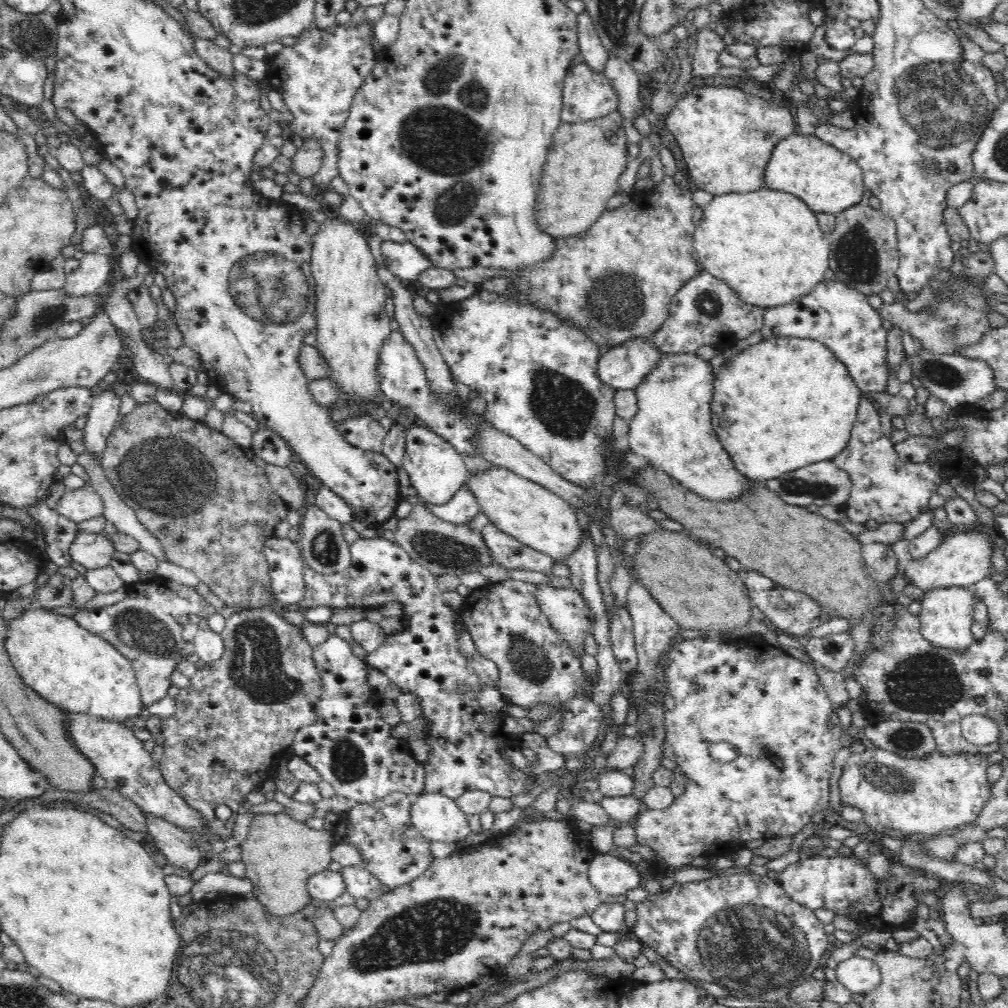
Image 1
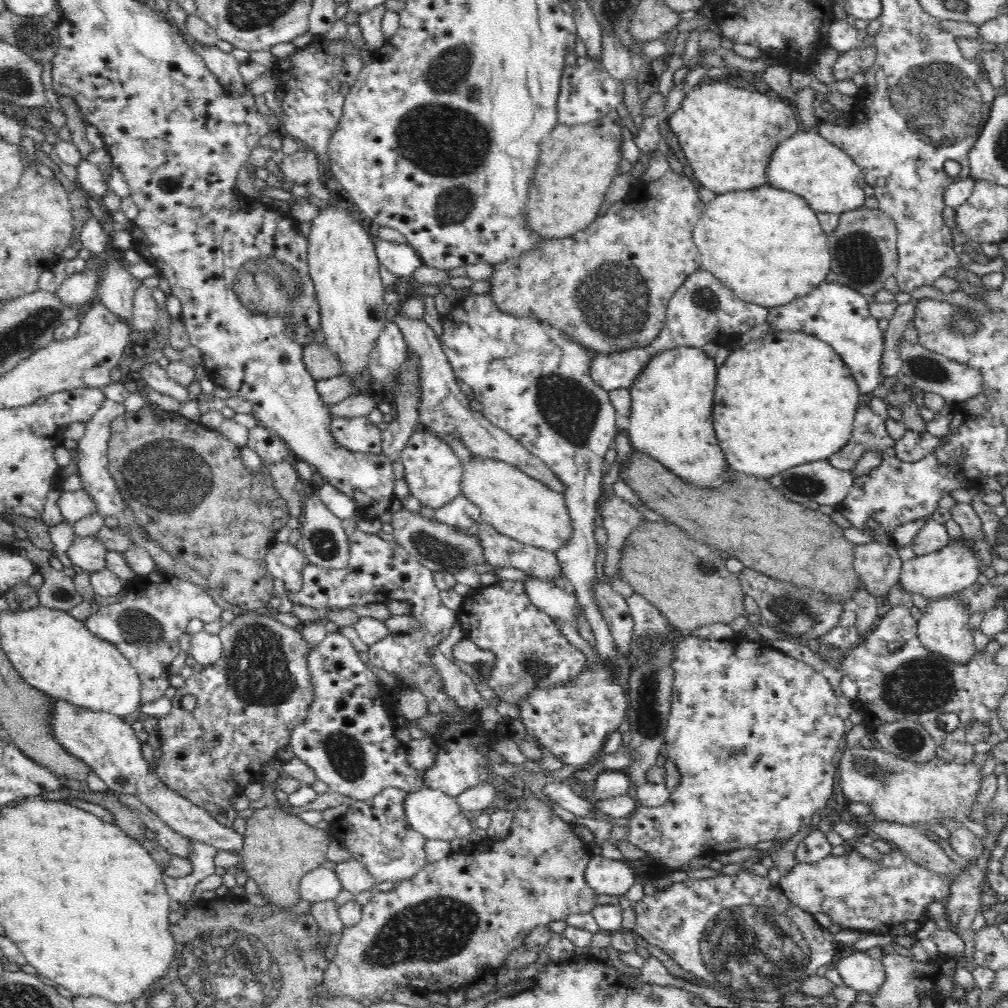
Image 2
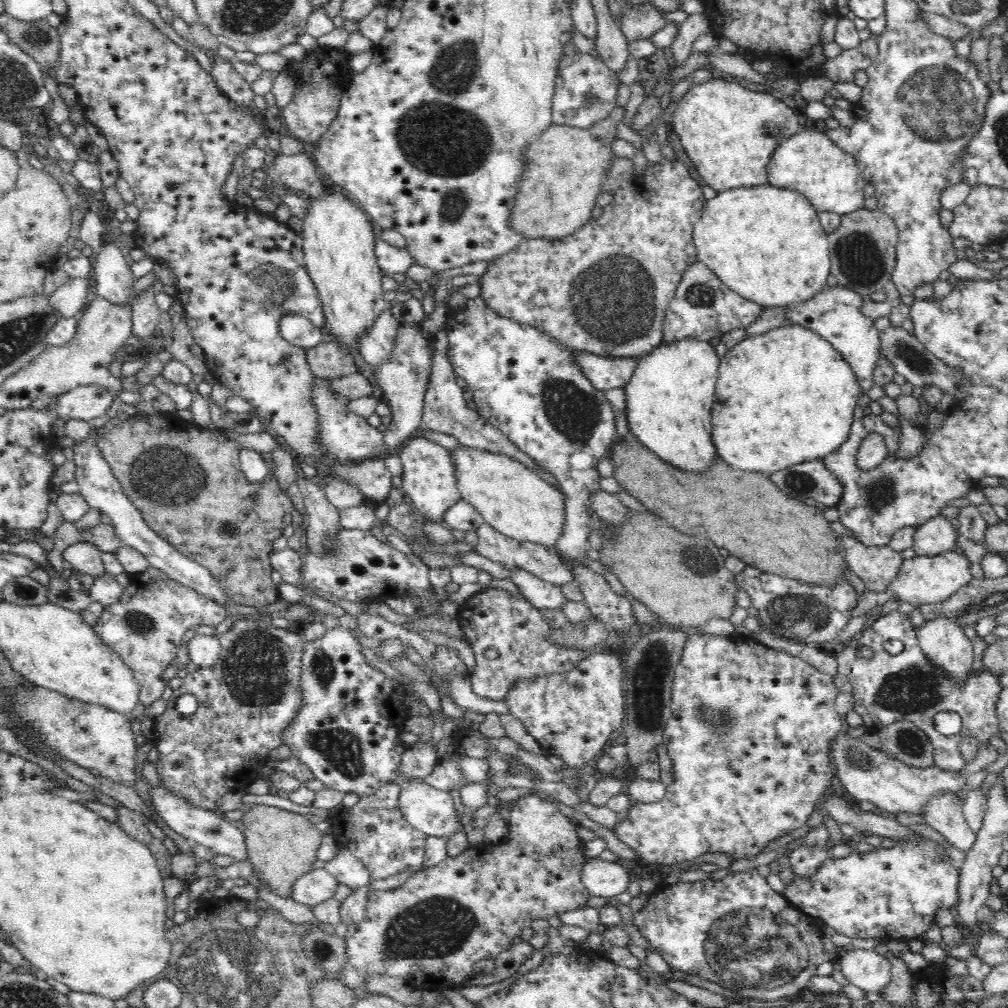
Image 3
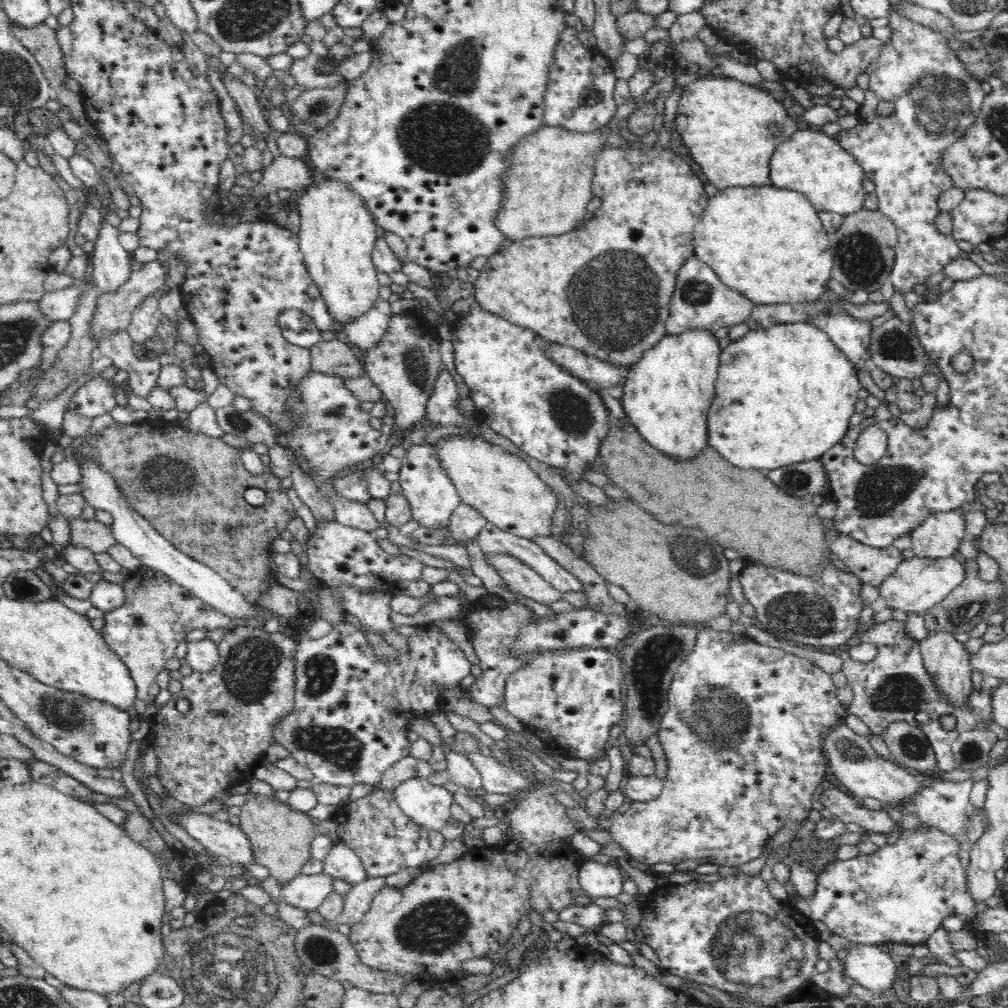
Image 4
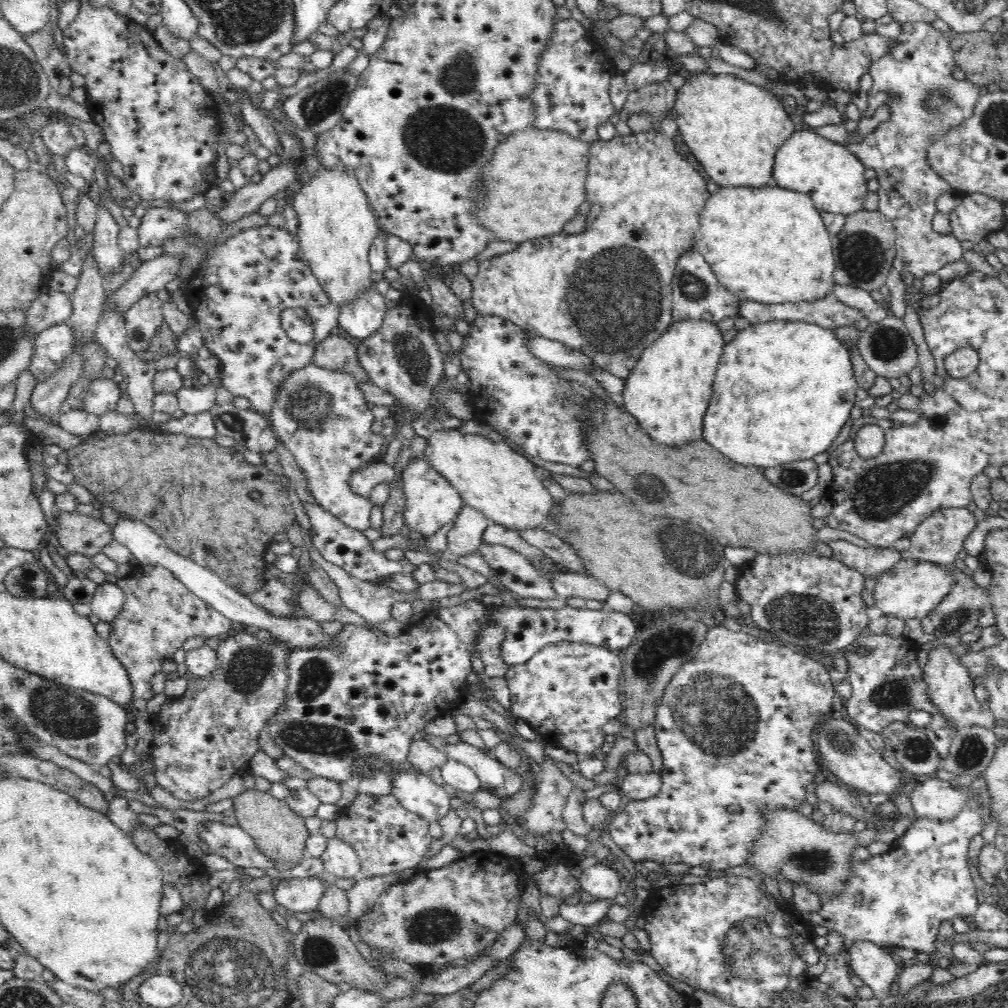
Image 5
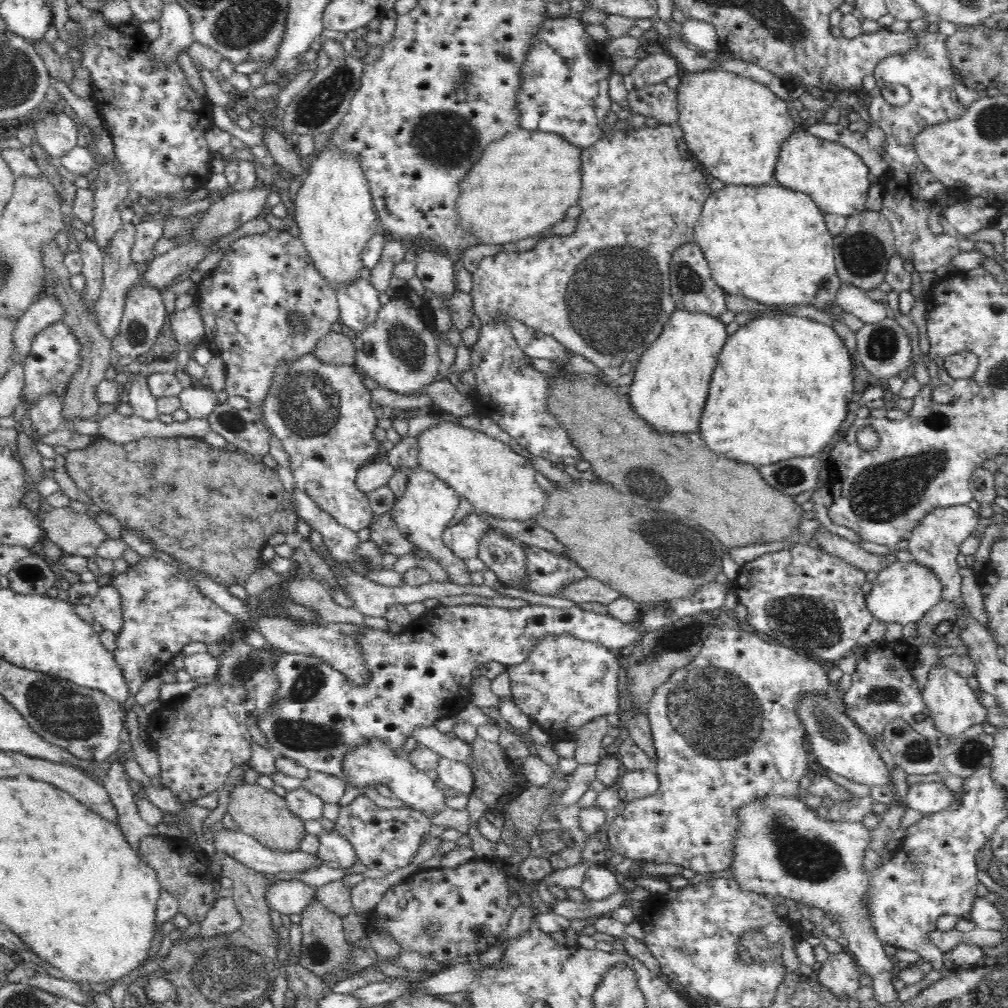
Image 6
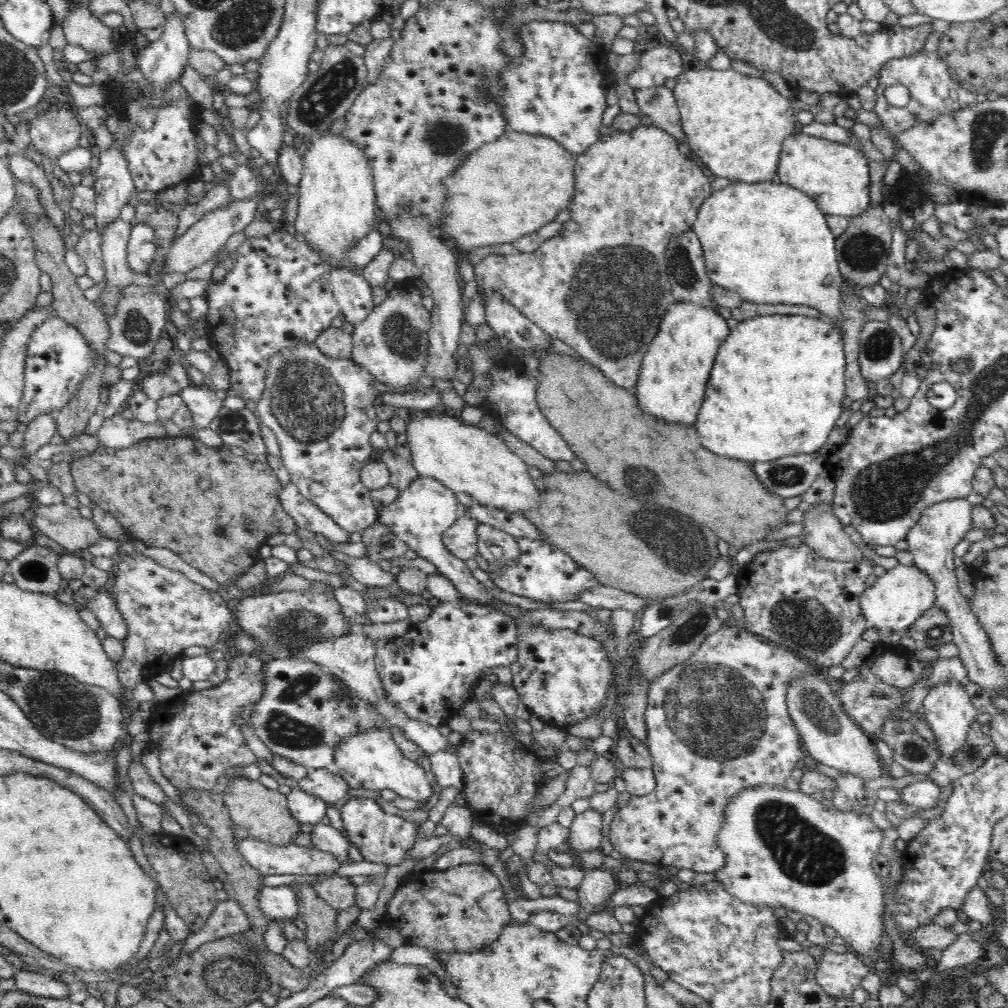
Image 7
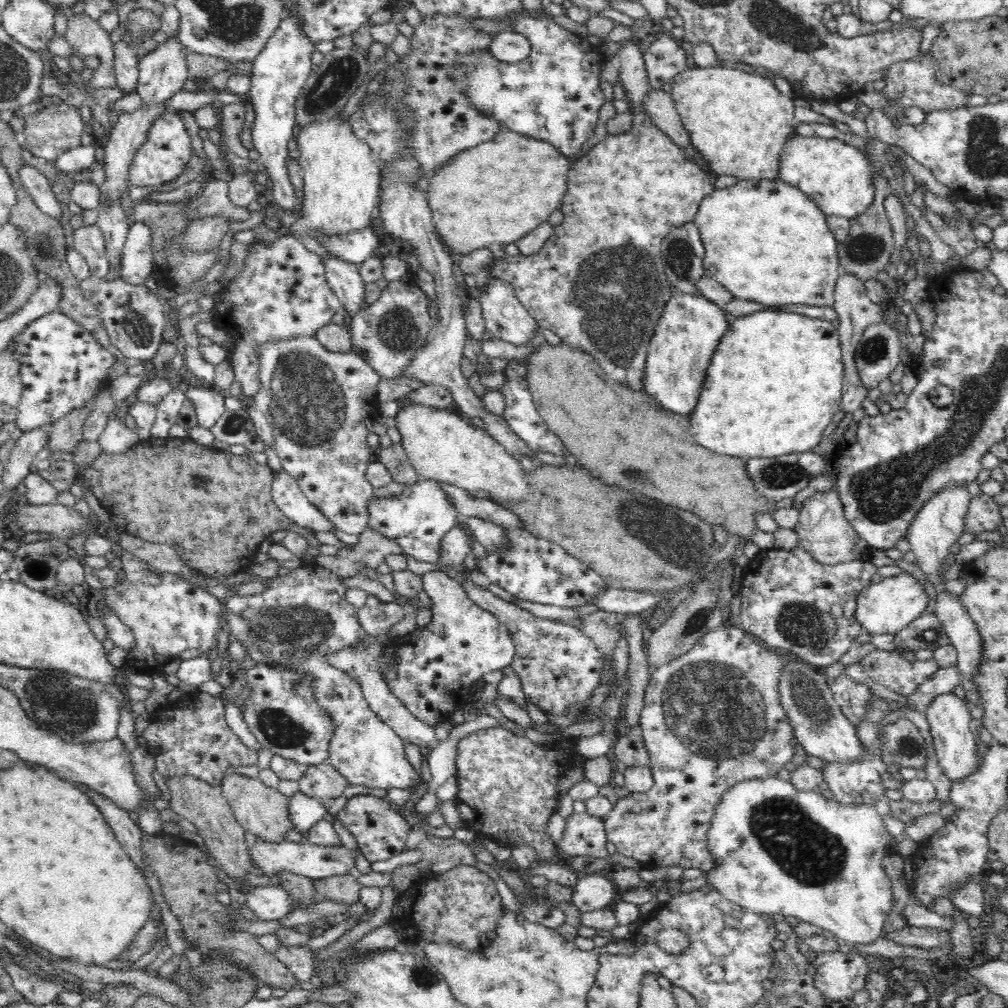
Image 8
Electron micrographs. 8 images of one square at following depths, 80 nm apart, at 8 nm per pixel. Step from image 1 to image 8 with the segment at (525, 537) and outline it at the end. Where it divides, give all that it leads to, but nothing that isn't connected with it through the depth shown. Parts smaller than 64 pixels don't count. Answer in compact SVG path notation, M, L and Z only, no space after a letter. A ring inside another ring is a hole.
M410 404L398 414L398 428L394 435L404 448L410 463L421 479L433 479L440 484L450 484L461 490L475 495L482 491L486 493L487 500L496 502L520 502L522 498L529 496L528 481L525 480L524 470L518 457L514 457L506 451L493 436L479 427L472 430L472 423L462 420L460 416L448 412L448 410L434 410L427 405Z

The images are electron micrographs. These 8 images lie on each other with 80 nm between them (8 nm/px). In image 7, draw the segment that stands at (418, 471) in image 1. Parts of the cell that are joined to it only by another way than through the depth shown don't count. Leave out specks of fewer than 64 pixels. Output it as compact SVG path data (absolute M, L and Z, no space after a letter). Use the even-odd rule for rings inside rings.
M419 476L406 490L397 497L397 500L385 508L378 519L378 522L392 530L394 535L402 539L414 555L426 558L435 564L440 573L454 584L454 587L465 597L472 598L486 604L486 602L496 603L493 608L501 610L504 614L509 614L513 618L518 618L518 609L507 606L500 600L492 598L482 583L478 582L472 575L472 570L468 568L464 560L453 556L443 543L443 535L448 528L451 528L456 520L461 516L457 494L450 488L441 484L438 480L428 476Z

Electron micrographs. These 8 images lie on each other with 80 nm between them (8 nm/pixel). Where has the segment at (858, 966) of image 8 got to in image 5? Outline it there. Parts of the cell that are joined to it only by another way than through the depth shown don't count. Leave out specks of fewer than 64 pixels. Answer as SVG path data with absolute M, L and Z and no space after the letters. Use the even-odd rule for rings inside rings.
M840 954L830 955L825 971L820 973L817 980L828 986L835 994L857 997L857 987L850 982L851 968L848 960Z

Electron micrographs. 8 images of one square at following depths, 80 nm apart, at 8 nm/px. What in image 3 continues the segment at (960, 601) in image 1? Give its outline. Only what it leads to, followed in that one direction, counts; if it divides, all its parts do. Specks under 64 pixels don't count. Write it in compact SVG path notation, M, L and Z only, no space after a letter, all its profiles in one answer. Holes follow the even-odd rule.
M943 612L936 618L925 619L924 624L917 630L919 645L924 654L936 667L943 668L948 675L955 676L957 680L966 680L972 666L972 641L964 633L964 626L953 616L946 616Z

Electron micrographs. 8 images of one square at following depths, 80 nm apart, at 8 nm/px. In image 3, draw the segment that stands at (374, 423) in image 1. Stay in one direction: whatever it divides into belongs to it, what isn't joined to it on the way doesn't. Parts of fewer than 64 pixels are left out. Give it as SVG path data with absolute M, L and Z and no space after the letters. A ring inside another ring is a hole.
M315 377L314 390L312 391L313 401L319 416L321 448L325 448L330 453L330 457L338 457L342 461L360 461L370 458L370 456L378 457L378 454L384 450L383 431L370 425L367 417L348 411L346 409L348 398L332 392L330 384L330 378Z

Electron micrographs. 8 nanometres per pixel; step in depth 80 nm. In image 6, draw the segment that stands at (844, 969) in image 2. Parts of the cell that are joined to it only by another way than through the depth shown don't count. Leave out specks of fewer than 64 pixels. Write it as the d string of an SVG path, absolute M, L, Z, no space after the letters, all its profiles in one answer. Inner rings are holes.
M762 797L741 805L738 809L739 831L735 840L735 857L732 867L734 879L745 894L780 894L808 906L817 906L824 912L832 912L840 920L842 933L850 940L850 952L855 963L872 980L873 998L882 1004L897 1001L897 991L892 982L893 961L886 955L884 946L876 935L870 917L870 876L864 868L864 855L872 840L870 831L862 823L830 822L818 818L814 810L808 810L796 797Z

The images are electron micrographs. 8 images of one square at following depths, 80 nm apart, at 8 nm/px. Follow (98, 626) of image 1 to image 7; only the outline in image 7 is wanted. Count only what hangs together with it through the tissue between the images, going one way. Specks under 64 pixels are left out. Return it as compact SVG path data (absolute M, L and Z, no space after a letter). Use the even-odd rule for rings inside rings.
M136 553L123 557L108 587L128 627L126 638L121 641L122 656L116 661L121 683L124 688L128 688L126 694L123 694L124 698L128 698L125 699L128 703L133 699L130 690L134 690L140 681L156 678L158 674L167 670L176 658L182 657L183 650L189 646L213 648L228 640L233 619L232 611L228 609L228 602L224 601L216 591L210 591L192 582L183 572L166 568L145 554Z

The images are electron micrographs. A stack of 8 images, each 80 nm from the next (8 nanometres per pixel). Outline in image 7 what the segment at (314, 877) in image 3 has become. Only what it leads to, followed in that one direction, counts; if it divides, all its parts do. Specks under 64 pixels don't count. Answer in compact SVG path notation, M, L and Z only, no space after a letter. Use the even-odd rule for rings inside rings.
M296 884L280 886L264 886L258 895L259 905L270 921L287 919L298 916L299 888Z

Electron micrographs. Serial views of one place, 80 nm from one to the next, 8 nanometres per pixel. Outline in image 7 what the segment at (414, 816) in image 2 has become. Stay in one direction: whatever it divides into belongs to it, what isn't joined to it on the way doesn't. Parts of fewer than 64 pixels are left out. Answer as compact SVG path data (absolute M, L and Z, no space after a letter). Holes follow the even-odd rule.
M368 728L368 732L357 733L348 737L335 748L335 771L349 784L349 788L366 788L366 790L384 790L390 788L400 798L415 800L422 807L430 808L438 799L439 789L432 777L418 765L415 760L409 760L398 748L397 739L384 728Z

